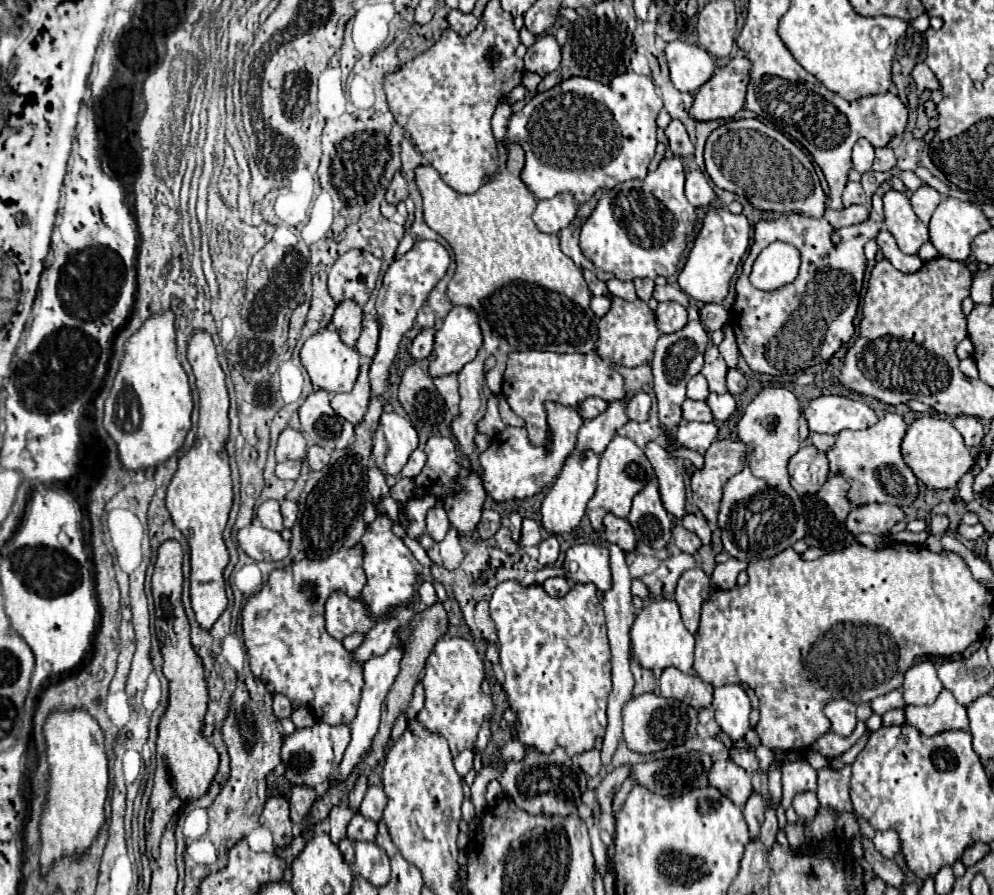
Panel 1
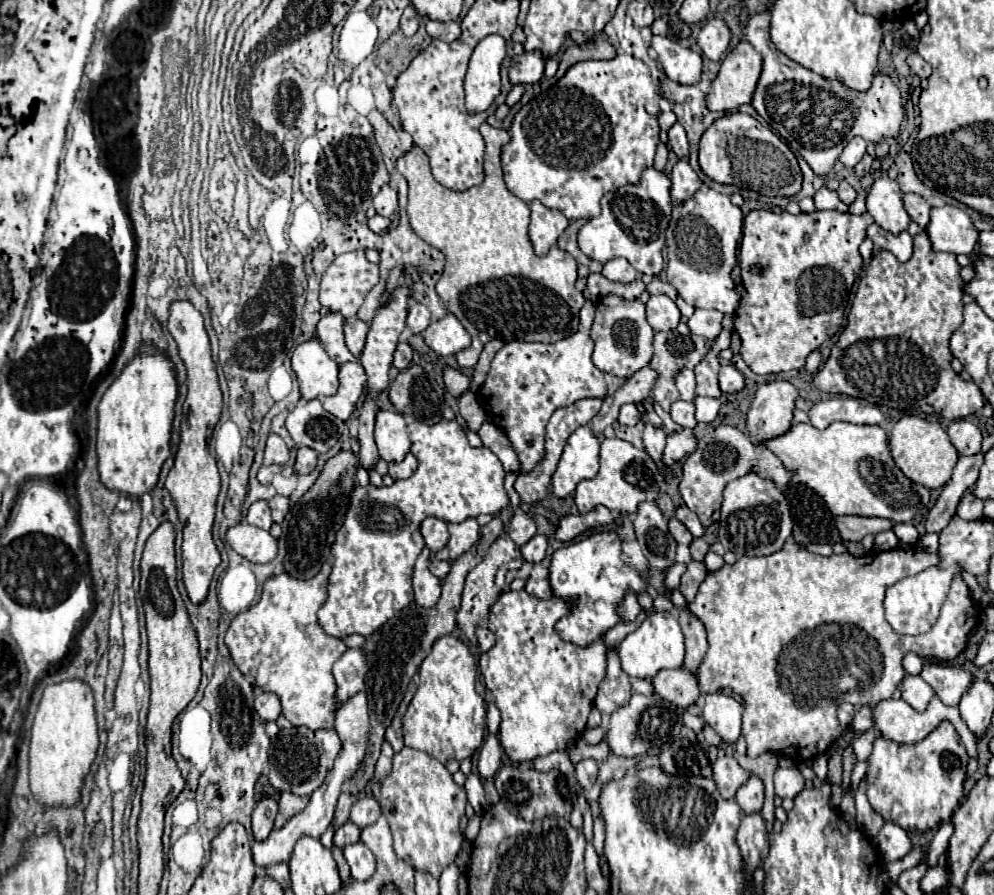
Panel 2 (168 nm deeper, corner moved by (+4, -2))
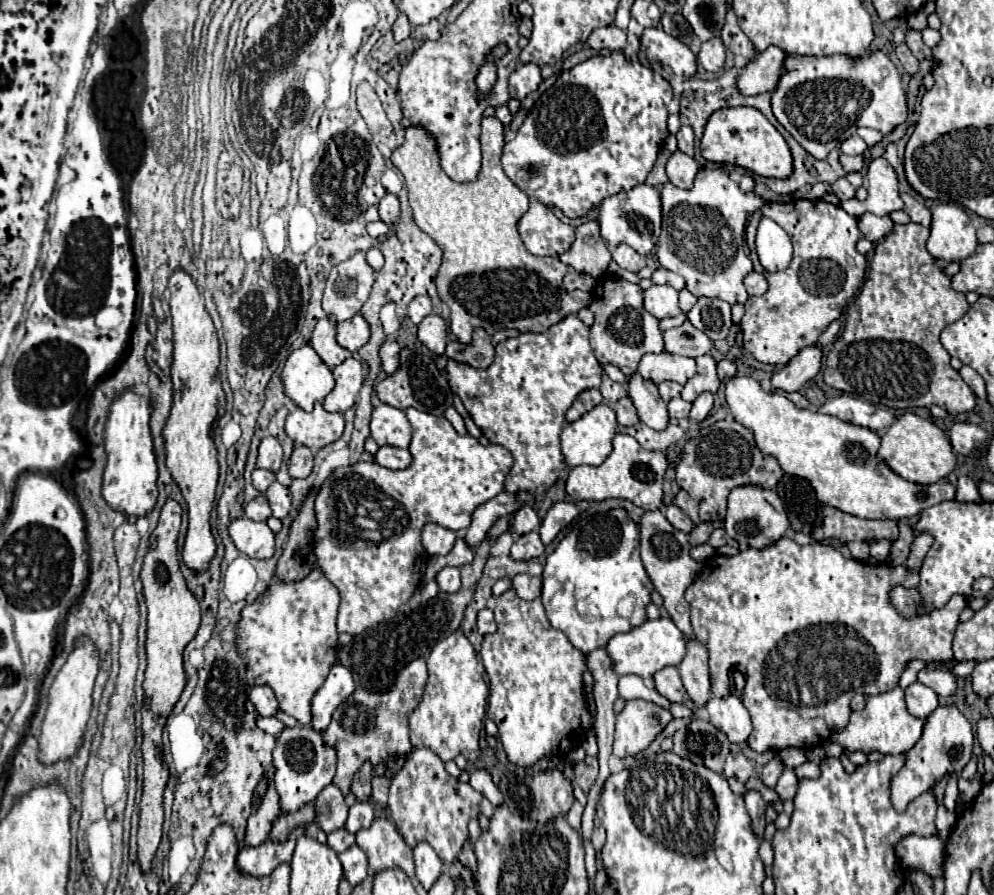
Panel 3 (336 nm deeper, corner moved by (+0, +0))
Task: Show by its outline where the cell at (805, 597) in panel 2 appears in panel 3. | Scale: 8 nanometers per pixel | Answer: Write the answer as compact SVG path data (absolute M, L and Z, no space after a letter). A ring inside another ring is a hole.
M782 537L780 541L776 541L776 545L768 545L768 549L746 549L738 555L726 557L726 555L714 555L710 557L704 565L700 575L696 577L696 581L686 589L686 601L690 603L690 621L692 621L692 629L694 635L700 643L706 645L708 655L710 655L710 681L712 681L712 693L716 697L728 697L732 693L732 671L734 669L742 669L742 673L746 673L744 677L744 689L742 689L742 701L746 705L746 709L752 715L752 723L754 723L754 731L748 739L748 745L756 751L756 753L764 753L768 749L784 749L784 747L814 747L814 745L822 745L824 739L828 739L830 731L834 727L842 729L848 721L848 701L852 697L848 697L850 691L854 693L864 693L864 695L878 695L884 691L890 691L904 667L908 665L908 661L912 659L926 659L926 661L948 661L952 659L952 639L954 639L954 631L958 627L958 615L960 611L966 607L966 599L962 595L956 595L948 601L948 605L944 605L944 609L934 609L932 613L922 613L916 617L902 617L900 613L890 613L890 589L892 587L906 587L906 589L914 589L918 587L918 573L908 573L904 565L890 567L886 563L880 565L868 565L856 559L844 559L842 553L830 545L820 545L820 543L812 543L812 545L798 545L794 543L790 537Z

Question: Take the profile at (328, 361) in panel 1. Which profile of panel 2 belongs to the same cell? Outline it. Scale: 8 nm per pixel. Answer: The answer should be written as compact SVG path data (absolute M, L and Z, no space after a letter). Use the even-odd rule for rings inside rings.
M316 337L296 347L292 355L292 369L298 377L304 399L328 397L338 391L340 365L328 357L320 339Z

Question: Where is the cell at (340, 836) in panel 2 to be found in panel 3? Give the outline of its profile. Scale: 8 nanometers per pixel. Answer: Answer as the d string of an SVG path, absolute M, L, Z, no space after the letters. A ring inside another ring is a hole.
M338 829L328 835L328 847L332 847L336 853L346 851L354 841L356 841L356 837L352 833L348 833L346 829Z

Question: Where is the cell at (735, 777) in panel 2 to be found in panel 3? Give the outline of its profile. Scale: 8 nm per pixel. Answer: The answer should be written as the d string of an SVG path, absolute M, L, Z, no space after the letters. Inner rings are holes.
M730 753L726 757L724 775L736 777L740 783L746 783L754 775L754 763L748 757L744 757L742 753Z

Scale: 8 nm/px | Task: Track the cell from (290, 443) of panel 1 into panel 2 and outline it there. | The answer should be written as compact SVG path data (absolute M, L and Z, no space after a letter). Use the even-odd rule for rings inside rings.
M270 433L268 435L268 441L266 441L266 453L264 453L264 465L284 465L288 461L288 447L284 443L284 439L276 433Z

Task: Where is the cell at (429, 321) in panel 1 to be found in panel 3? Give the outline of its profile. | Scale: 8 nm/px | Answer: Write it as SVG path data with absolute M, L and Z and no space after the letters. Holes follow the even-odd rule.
M424 295L414 297L412 303L408 305L408 317L410 317L410 321L416 323L416 325L418 325L426 315L430 315L430 313L432 313L432 303L430 303L430 299L424 297Z

